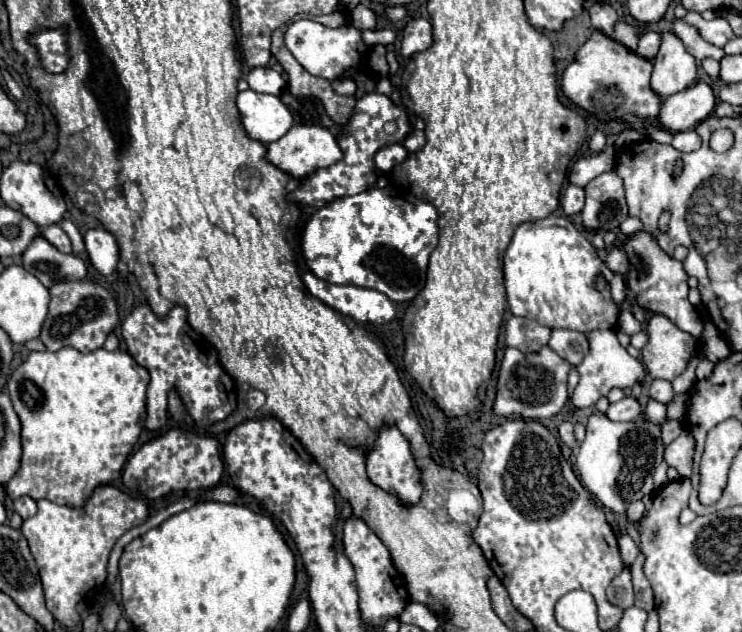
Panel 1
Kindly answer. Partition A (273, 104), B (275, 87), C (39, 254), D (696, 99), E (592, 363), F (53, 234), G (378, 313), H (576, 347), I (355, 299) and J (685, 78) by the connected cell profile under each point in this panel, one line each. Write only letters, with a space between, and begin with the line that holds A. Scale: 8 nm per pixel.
A
B
C
D
E
F
G I
H
J

